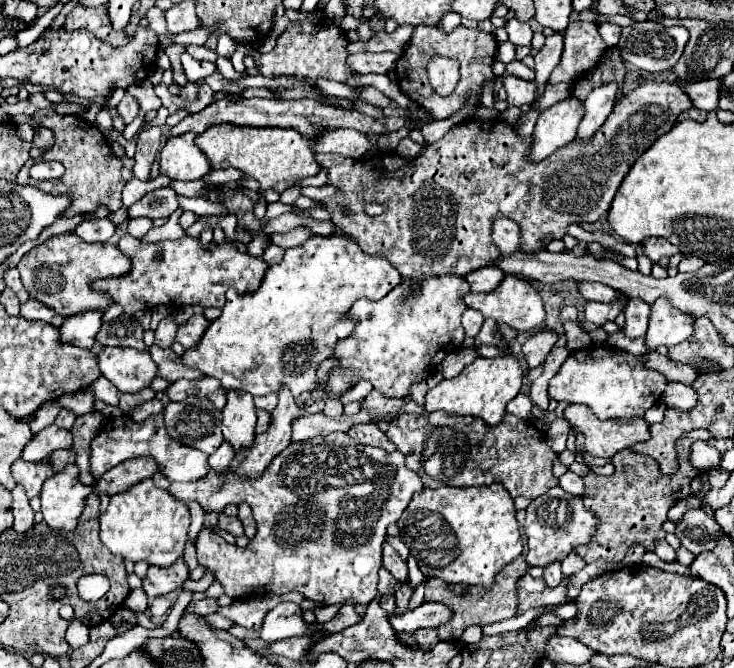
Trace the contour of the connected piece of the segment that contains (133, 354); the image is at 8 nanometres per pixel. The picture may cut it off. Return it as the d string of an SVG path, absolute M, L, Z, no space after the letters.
M102 347L98 353L102 375L116 385L120 393L136 393L150 385L156 377L156 367L146 351L124 347Z

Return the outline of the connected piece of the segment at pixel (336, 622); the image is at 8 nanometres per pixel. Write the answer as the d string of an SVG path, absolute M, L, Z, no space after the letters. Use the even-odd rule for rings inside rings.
M347 603L331 621L324 624L316 623L314 628L319 631L327 631L328 633L333 634L343 631L346 627L356 624L361 620L362 618L356 612L355 607L352 604Z

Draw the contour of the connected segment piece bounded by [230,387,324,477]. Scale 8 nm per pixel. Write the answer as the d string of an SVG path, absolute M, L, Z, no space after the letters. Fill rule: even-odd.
M280 387L280 391L278 391L278 405L276 405L276 409L270 413L270 427L268 427L268 431L264 433L264 435L256 435L256 439L254 439L254 443L250 445L250 447L242 447L238 453L236 453L236 457L232 459L232 463L230 463L230 469L232 471L236 471L236 473L240 473L240 475L246 475L246 477L256 477L256 475L260 475L266 467L268 467L268 463L282 451L282 449L286 449L288 445L290 445L290 427L292 427L292 421L294 419L298 419L298 417L304 417L304 415L314 415L314 413L320 413L324 409L324 403L322 401L314 401L312 405L308 405L308 407L298 407L296 405L296 401L294 401L294 397L292 397L292 393L288 391L288 387Z

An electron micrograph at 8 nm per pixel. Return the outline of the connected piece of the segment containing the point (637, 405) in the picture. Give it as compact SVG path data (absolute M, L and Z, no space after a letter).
M596 347L570 353L560 371L550 379L550 399L564 403L582 403L596 411L598 419L644 417L644 411L656 405L666 389L666 379L658 371L644 369L642 361L630 353Z

